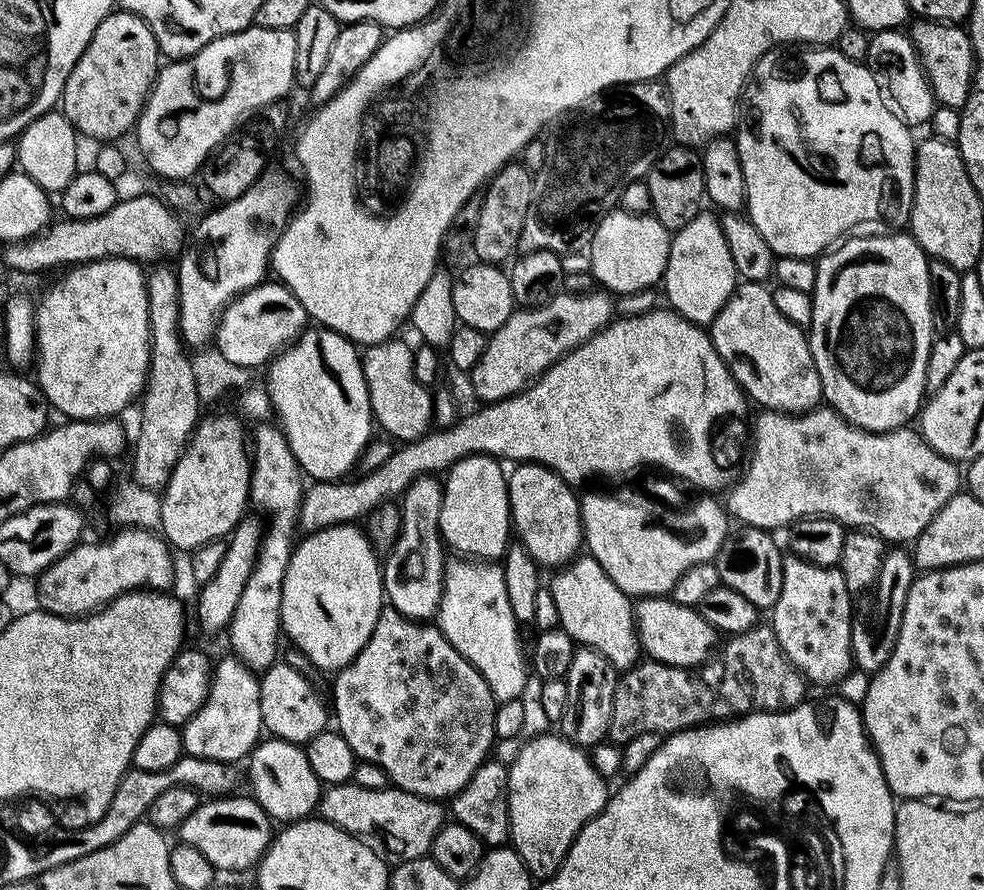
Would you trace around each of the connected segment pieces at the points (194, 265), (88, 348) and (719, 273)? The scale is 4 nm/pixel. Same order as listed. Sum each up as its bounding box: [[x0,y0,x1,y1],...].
[[175,170,293,348],[34,260,152,420],[662,210,738,325]]

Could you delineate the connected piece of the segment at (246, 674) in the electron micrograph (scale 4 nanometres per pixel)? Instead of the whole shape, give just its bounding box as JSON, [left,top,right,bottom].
[183,654,263,764]

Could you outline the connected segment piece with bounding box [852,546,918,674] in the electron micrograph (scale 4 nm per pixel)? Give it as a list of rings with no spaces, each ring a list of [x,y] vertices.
[[[896,546],[885,551],[882,558],[882,570],[878,570],[874,597],[876,596],[876,613],[872,616],[872,628],[860,622],[852,625],[852,662],[865,674],[882,670],[894,654],[894,642],[898,642],[898,630],[902,630],[902,614],[906,610],[906,594],[910,594],[910,586],[916,581],[918,569],[915,559],[903,552],[903,547]]]

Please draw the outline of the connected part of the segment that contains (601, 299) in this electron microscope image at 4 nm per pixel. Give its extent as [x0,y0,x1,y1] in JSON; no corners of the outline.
[472,291,614,404]

